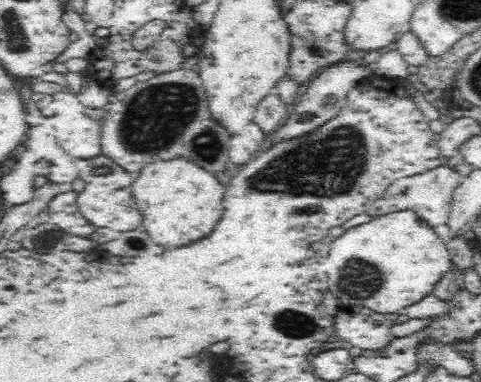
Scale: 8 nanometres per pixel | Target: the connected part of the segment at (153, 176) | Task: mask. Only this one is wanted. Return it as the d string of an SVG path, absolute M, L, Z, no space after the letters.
M177 156L147 162L134 175L135 179L130 183L130 187L127 187L127 190L131 193L131 197L142 216L140 229L144 229L152 241L164 243L164 245L174 245L174 247L184 245L186 241L204 237L218 221L220 209L222 209L222 193L225 191L225 187L213 172L204 169L201 165L188 161L184 156Z

